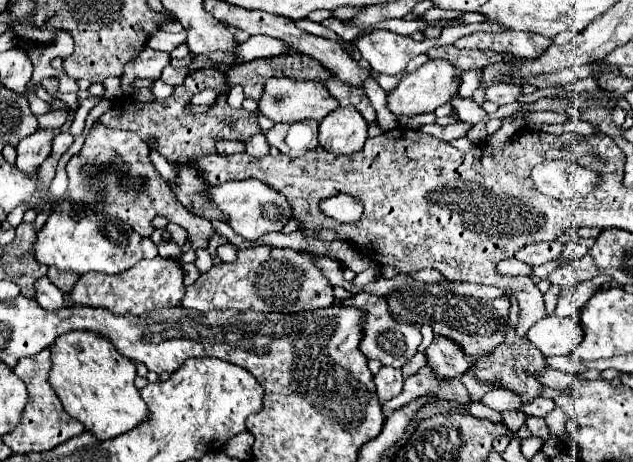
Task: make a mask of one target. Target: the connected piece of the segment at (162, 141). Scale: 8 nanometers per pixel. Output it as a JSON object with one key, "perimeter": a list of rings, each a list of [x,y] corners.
{"perimeter":[[[209,68],[207,72],[205,70],[199,70],[191,76],[187,76],[185,84],[183,86],[177,86],[175,88],[175,94],[167,100],[155,100],[155,102],[149,102],[149,104],[141,104],[137,102],[133,96],[125,96],[123,98],[123,104],[113,104],[113,108],[109,112],[105,112],[99,122],[103,122],[105,126],[111,126],[111,128],[119,128],[119,130],[131,130],[131,132],[137,132],[143,140],[147,138],[155,138],[157,140],[157,146],[159,146],[159,152],[169,160],[169,162],[183,162],[183,160],[191,160],[191,158],[199,158],[199,156],[209,156],[209,154],[217,154],[215,150],[215,138],[217,136],[223,136],[227,140],[243,140],[243,138],[249,138],[253,134],[259,134],[263,132],[257,124],[257,118],[255,118],[255,112],[247,112],[247,110],[233,110],[229,104],[227,104],[227,96],[219,94],[217,102],[213,108],[209,108],[207,114],[191,114],[185,110],[185,106],[189,104],[189,100],[201,92],[203,88],[213,88],[217,92],[223,92],[225,90],[225,76],[215,70],[215,68]]]}

